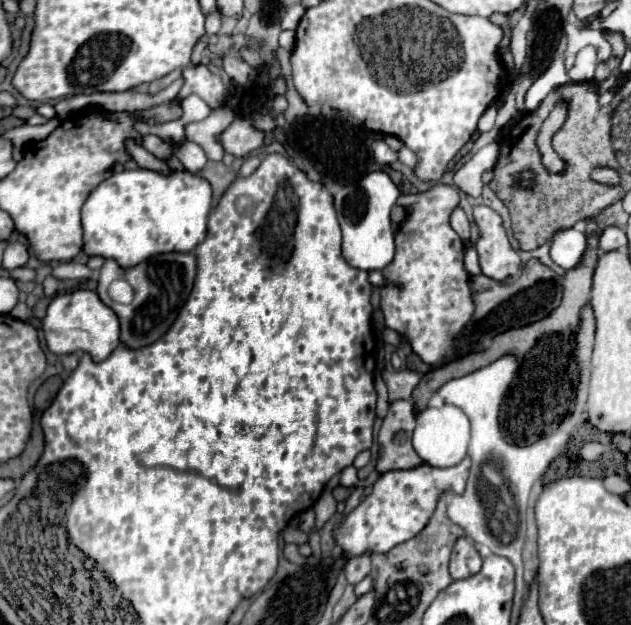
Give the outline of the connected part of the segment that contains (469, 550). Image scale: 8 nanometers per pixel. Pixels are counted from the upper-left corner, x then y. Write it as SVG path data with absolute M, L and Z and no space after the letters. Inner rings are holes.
M463 536L455 542L451 562L449 562L449 572L453 580L461 580L467 576L473 576L481 568L481 556L475 550L475 544L471 538Z

